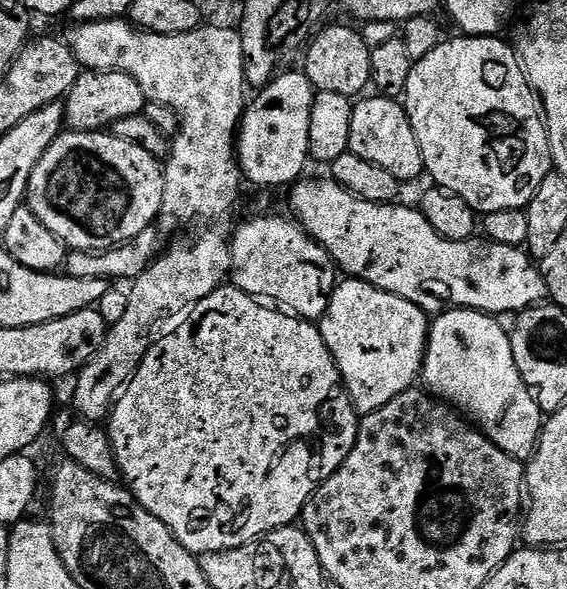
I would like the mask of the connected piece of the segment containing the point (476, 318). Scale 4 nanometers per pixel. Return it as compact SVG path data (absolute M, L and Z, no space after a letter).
M448 308L439 318L432 320L427 335L427 354L423 360L421 381L432 397L448 404L458 411L479 432L484 433L505 455L521 462L530 461L539 445L539 435L543 432L544 413L537 407L529 387L517 371L513 359L513 347L508 330L500 327L498 320L490 313L478 313L475 309Z

